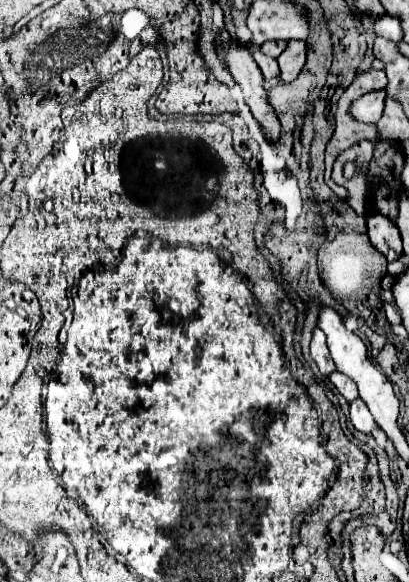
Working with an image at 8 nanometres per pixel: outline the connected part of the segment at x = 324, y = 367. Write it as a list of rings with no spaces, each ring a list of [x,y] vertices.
[[[314,329],[314,333],[312,333],[310,355],[312,355],[312,359],[316,361],[316,365],[318,365],[318,369],[320,369],[322,375],[328,375],[328,373],[332,373],[332,371],[336,369],[336,367],[334,367],[334,361],[332,361],[332,357],[330,357],[330,353],[328,353],[326,337],[324,337],[324,333],[322,333],[320,329]]]

